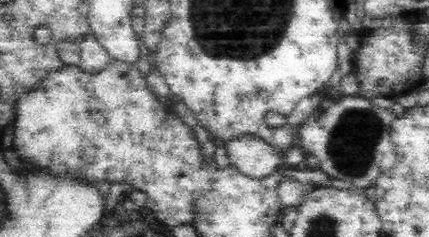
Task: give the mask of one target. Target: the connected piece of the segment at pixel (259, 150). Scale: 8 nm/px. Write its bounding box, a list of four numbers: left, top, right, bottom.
[223,133,284,177]

